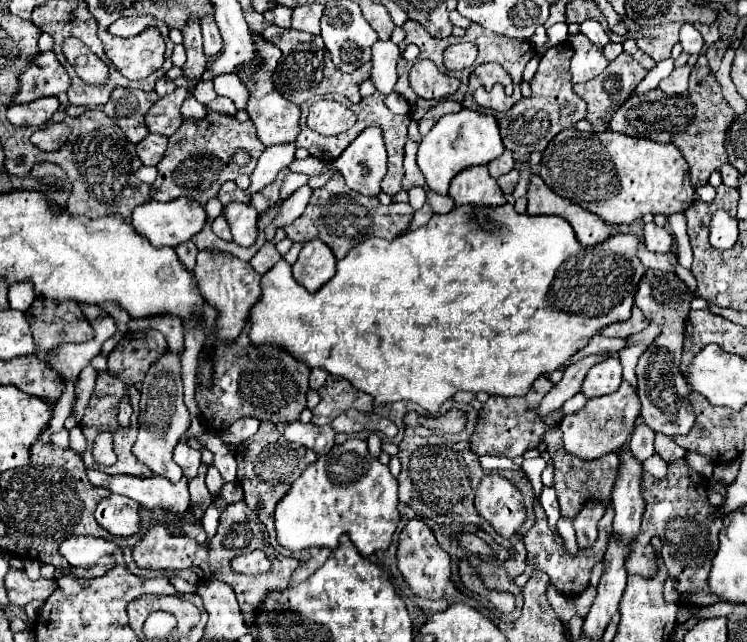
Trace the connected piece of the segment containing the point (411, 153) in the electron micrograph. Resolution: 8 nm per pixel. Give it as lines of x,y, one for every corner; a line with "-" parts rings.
408,138
406,156
404,156
404,180
402,180
402,190
406,192
414,186
424,186
424,176
416,164
416,150
418,150
418,144

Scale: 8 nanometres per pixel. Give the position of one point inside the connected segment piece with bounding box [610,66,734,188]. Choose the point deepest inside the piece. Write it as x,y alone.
696,121

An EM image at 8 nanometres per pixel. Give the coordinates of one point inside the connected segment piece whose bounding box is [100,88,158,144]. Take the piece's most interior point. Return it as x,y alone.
127,107

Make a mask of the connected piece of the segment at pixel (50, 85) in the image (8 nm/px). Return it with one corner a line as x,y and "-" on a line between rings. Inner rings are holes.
42,52
34,66
20,78
20,92
14,98
18,104
28,104
44,96
58,96
70,88
70,76
58,62
54,52

